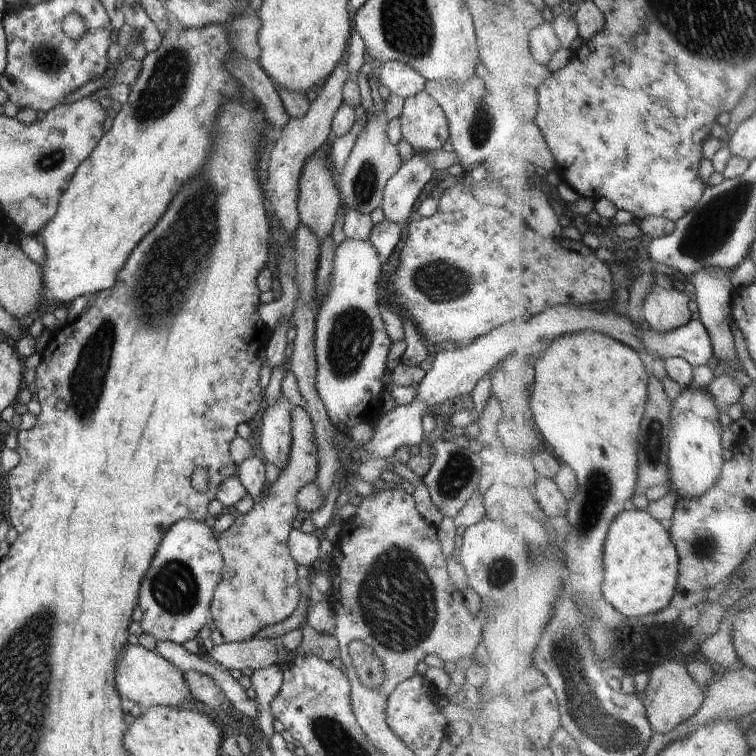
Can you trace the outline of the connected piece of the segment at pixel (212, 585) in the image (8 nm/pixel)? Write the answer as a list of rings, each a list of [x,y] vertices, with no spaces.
[[[179,520],[161,540],[139,592],[139,606],[144,615],[140,626],[157,641],[183,645],[198,639],[198,632],[210,621],[210,603],[224,566],[212,532],[204,521]]]

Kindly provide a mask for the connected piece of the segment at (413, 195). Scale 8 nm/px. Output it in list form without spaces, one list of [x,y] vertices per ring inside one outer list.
[[[414,150],[413,156],[401,163],[396,174],[386,183],[381,204],[386,219],[403,226],[414,217],[412,206],[432,179],[432,174],[436,174],[436,170],[426,161],[426,155]]]

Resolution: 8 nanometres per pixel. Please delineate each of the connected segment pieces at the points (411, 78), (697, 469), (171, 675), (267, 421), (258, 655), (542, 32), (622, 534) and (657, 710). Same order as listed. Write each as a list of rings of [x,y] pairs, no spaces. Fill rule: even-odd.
[[[386,61],[380,70],[380,84],[383,84],[391,94],[402,97],[412,97],[425,90],[426,79],[411,66],[400,61]]]
[[[686,386],[683,393],[674,400],[675,406],[671,414],[671,482],[680,498],[689,499],[703,497],[715,488],[723,478],[727,461],[724,460],[720,408],[715,398],[706,388]]]
[[[127,642],[124,647],[117,664],[115,687],[121,696],[147,708],[164,705],[165,707],[184,707],[191,710],[190,704],[187,703],[192,693],[184,680],[183,672],[171,662],[164,660],[156,650],[146,650],[140,644],[135,646]]]
[[[284,395],[262,410],[260,448],[268,460],[279,469],[284,468],[292,444],[291,412],[293,404]]]
[[[301,628],[284,633],[281,637],[264,639],[250,639],[237,643],[222,643],[214,645],[214,649],[207,655],[224,669],[251,668],[253,671],[272,666],[278,658],[278,650],[285,647],[289,653],[296,650],[302,642]]]
[[[551,13],[531,31],[532,52],[541,65],[549,66],[554,55],[562,48],[561,38],[553,25]]]
[[[629,506],[611,526],[607,542],[605,600],[626,616],[650,616],[667,609],[675,600],[678,578],[682,581],[682,564],[679,547],[664,524],[649,510]]]
[[[684,659],[659,662],[649,669],[649,673],[651,682],[640,696],[647,705],[649,718],[656,733],[671,733],[704,708],[708,692],[692,678]]]

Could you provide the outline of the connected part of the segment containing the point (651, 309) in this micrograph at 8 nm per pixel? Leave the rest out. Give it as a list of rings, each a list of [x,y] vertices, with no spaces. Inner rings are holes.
[[[654,284],[645,300],[645,319],[657,331],[680,329],[693,321],[690,302],[694,299],[695,296],[688,292]]]

